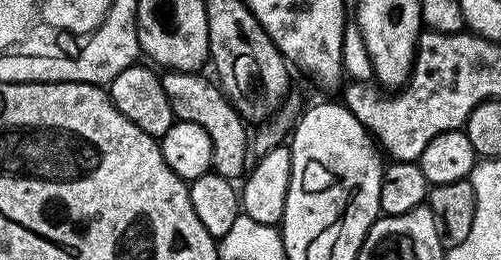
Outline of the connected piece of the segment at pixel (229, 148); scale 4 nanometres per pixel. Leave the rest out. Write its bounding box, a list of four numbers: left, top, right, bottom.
[160,71,251,183]

